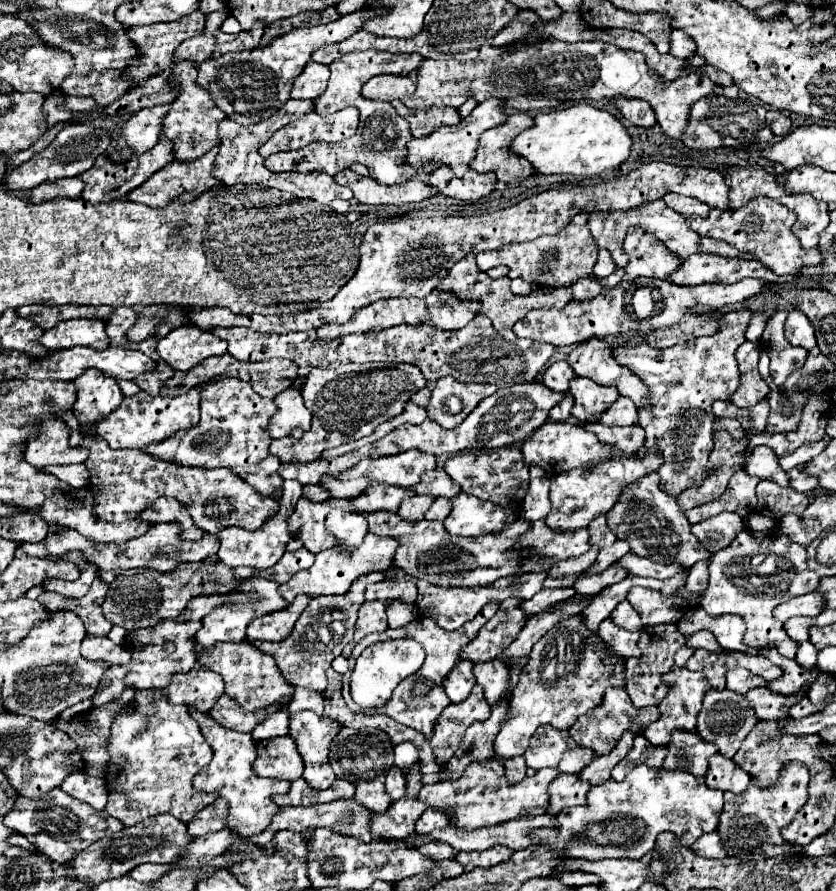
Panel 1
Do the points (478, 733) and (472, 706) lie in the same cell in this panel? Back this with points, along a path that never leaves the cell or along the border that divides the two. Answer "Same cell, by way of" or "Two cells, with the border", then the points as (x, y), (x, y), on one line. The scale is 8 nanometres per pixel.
Two cells, with the border (442, 764), (448, 762), (456, 753), (465, 731), (472, 724), (487, 720), (491, 716), (491, 707)

